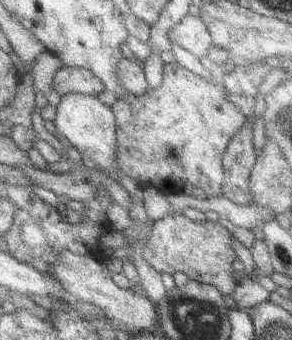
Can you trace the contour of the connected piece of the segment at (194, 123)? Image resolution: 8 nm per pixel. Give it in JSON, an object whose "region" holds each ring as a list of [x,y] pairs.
{"region":[[[177,63],[165,67],[165,78],[159,87],[149,90],[145,96],[130,94],[119,97],[112,105],[118,126],[118,146],[116,147],[116,166],[127,178],[135,179],[142,185],[169,193],[180,193],[185,185],[201,189],[206,199],[221,197],[226,183],[224,155],[229,141],[237,135],[247,117],[227,99],[223,83],[207,83],[201,77],[193,77],[185,67]]]}

